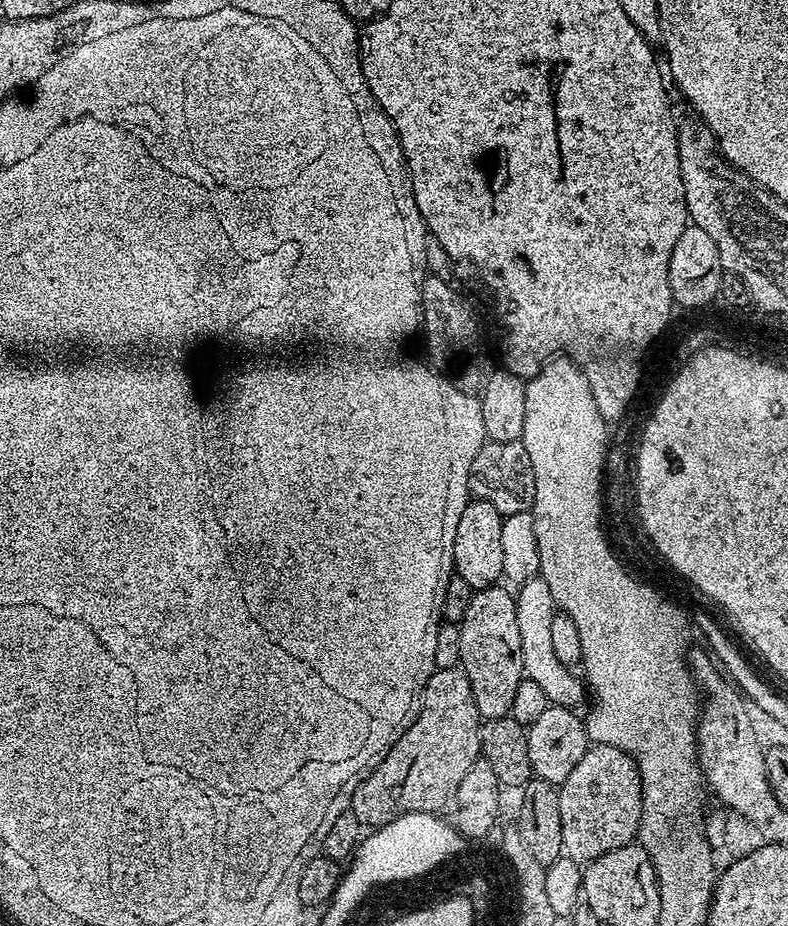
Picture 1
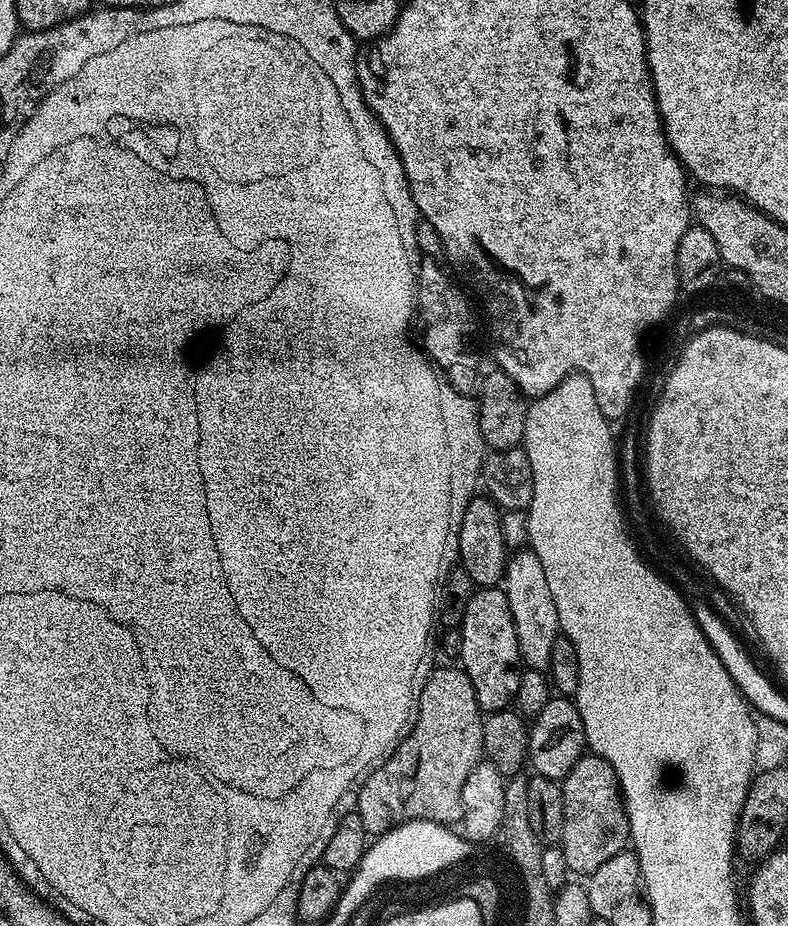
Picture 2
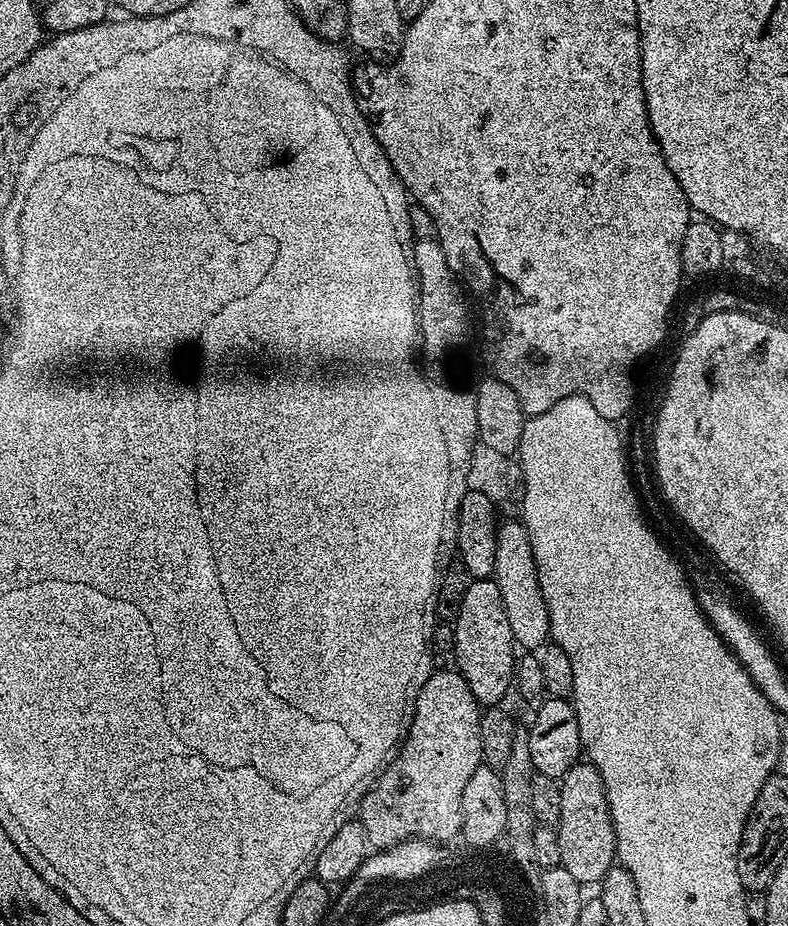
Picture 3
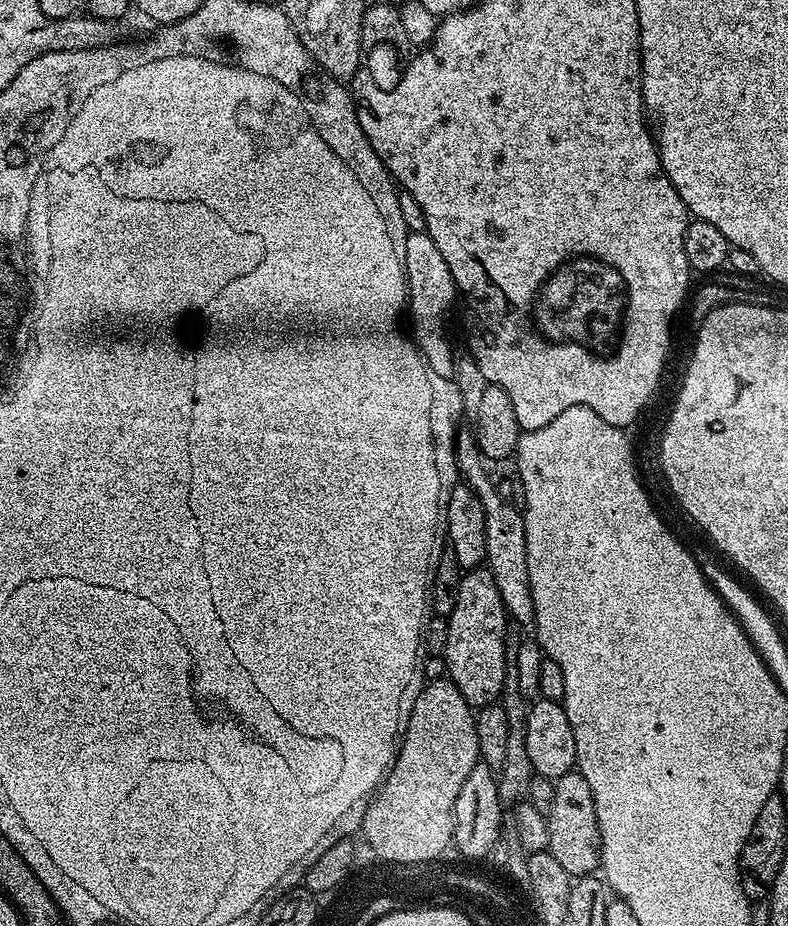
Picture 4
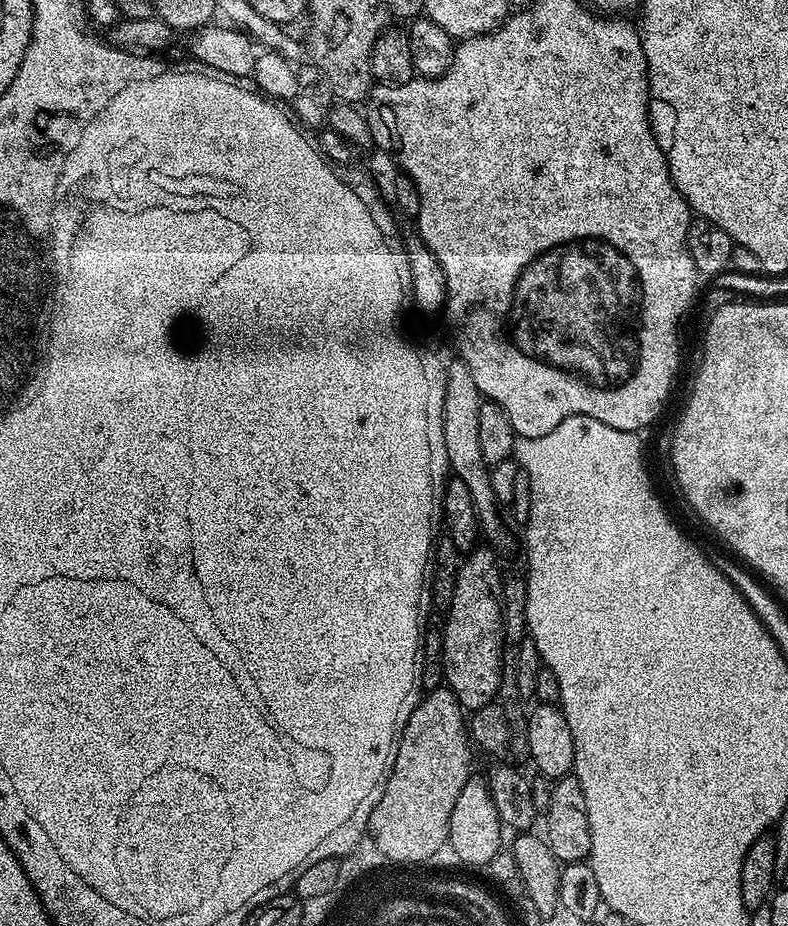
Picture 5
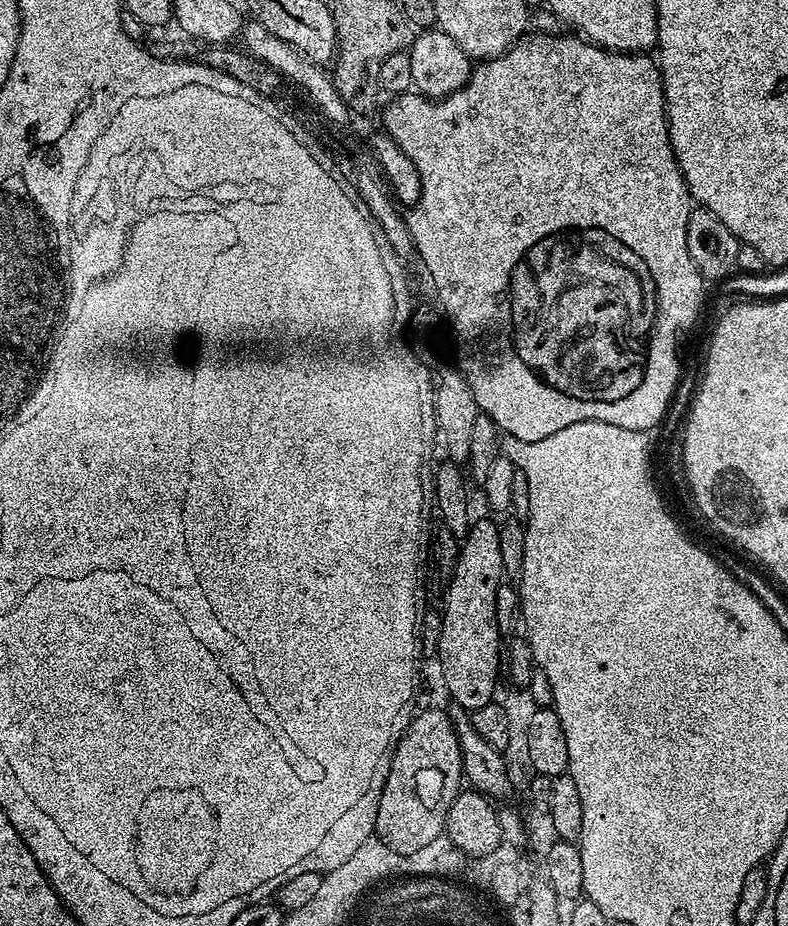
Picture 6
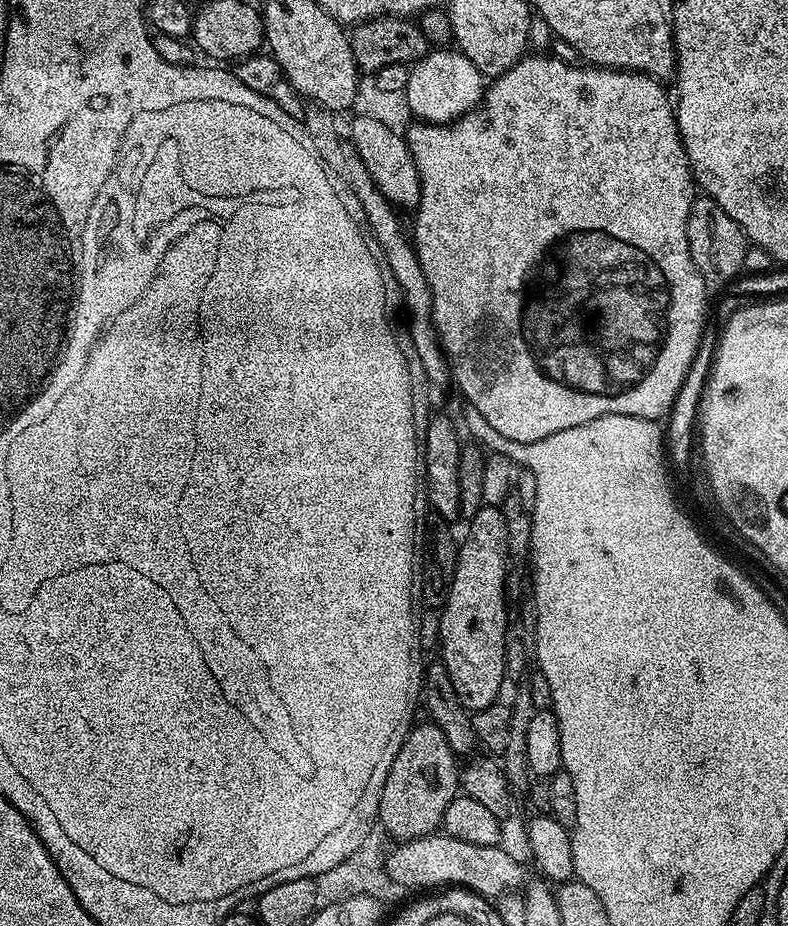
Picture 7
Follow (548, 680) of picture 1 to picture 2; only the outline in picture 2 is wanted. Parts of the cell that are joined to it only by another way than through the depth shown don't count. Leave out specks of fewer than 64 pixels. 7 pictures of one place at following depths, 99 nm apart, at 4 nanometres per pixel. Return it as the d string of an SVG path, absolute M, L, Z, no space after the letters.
M516 550L508 557L508 566L504 569L502 587L506 598L510 602L510 614L514 618L514 630L518 634L518 650L520 659L529 669L547 669L550 662L550 650L554 646L556 637L561 635L558 622L558 610L554 606L554 598L550 598L550 585L546 582L546 573L542 570L542 562L531 550Z

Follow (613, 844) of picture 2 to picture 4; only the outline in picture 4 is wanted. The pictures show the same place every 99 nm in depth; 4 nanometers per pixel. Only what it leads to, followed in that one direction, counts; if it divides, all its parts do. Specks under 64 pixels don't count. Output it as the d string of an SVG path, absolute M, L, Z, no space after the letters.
M579 770L567 772L559 776L554 782L554 806L546 814L548 817L548 851L556 859L562 870L573 878L593 875L601 867L600 863L600 830L598 828L598 814L594 794L590 794L590 782L582 778Z

